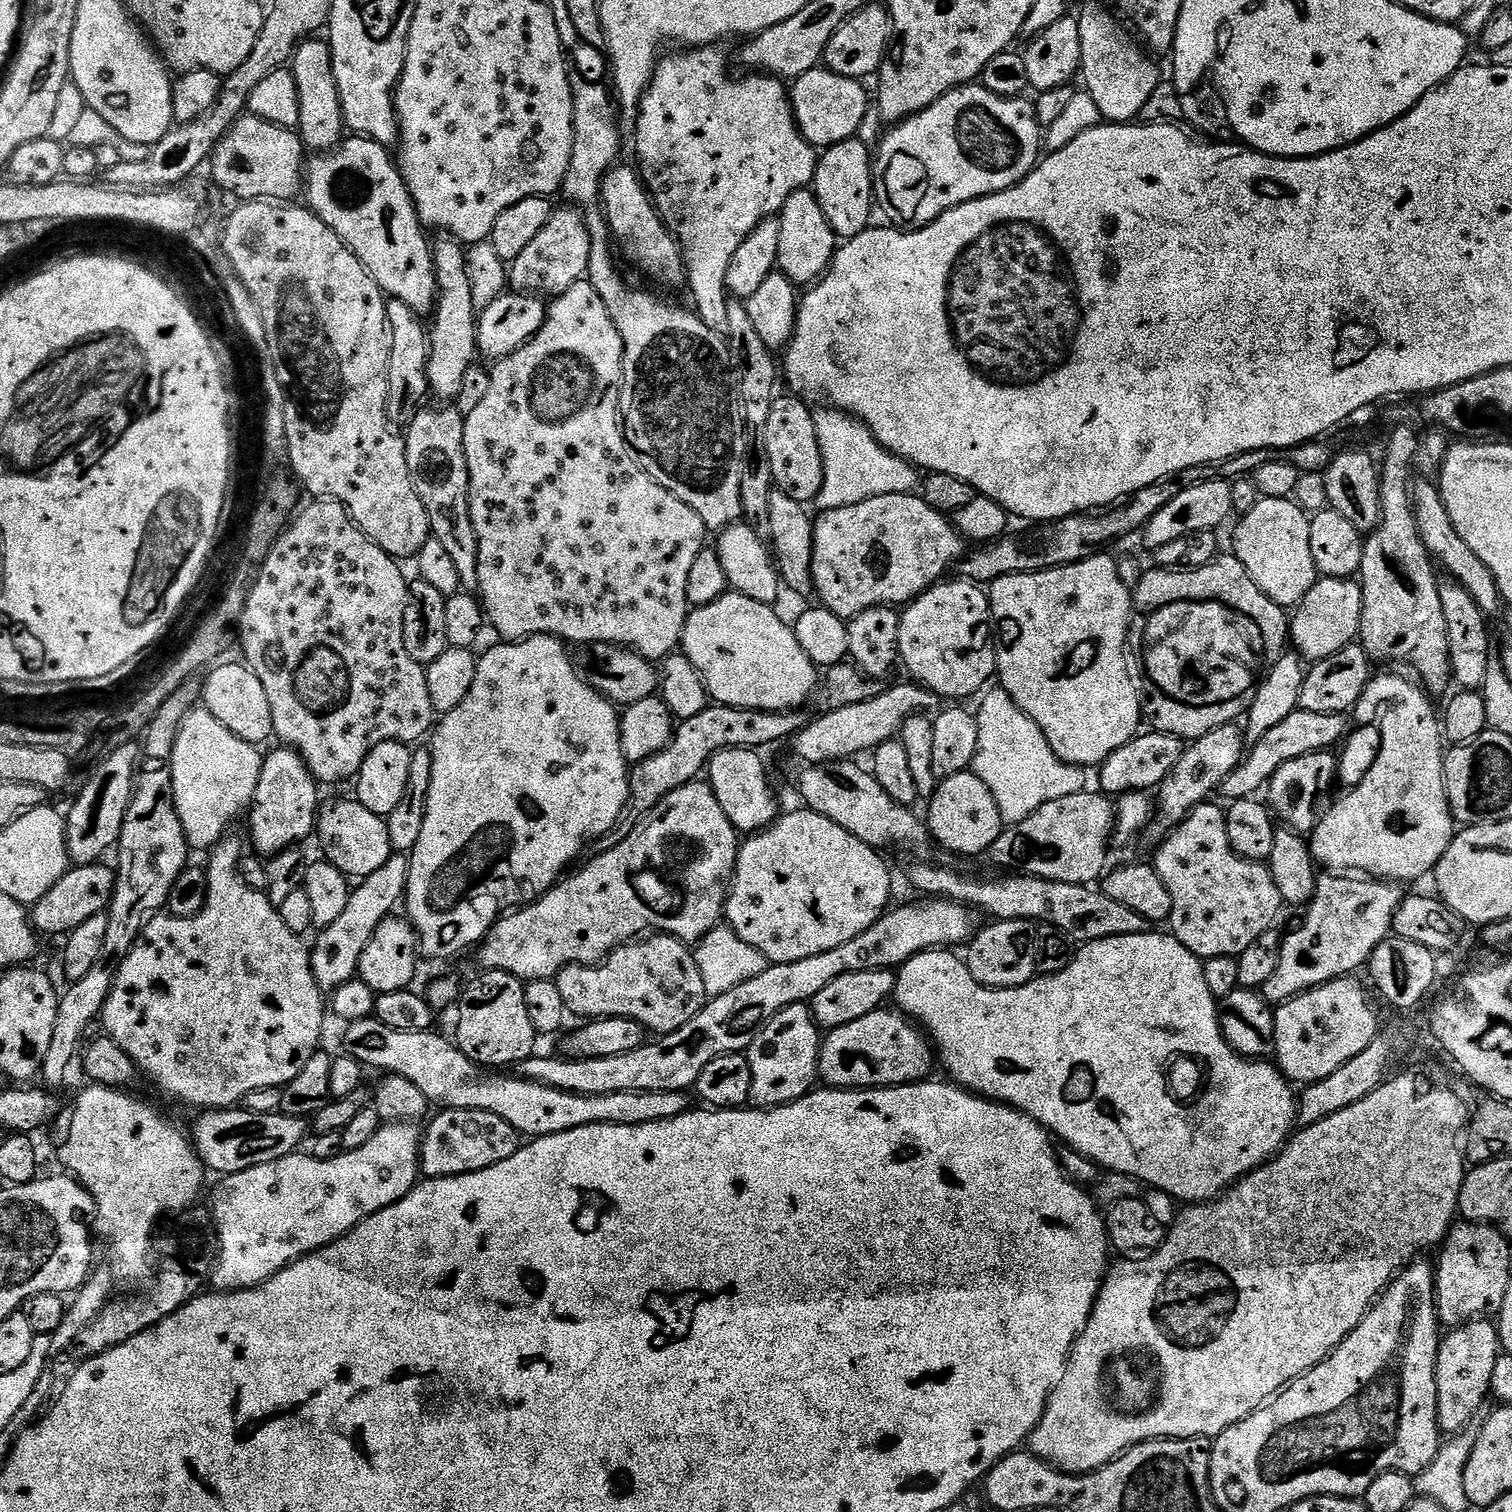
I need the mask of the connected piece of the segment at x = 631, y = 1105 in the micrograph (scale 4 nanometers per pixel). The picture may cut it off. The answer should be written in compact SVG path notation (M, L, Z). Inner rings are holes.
M369 1018L354 1020L347 1025L344 1032L343 1051L353 1056L359 1064L369 1069L381 1068L381 1073L410 1078L422 1094L433 1105L441 1109L446 1108L477 1108L486 1110L490 1114L498 1114L498 1118L506 1118L514 1130L520 1132L521 1137L535 1138L549 1136L566 1130L574 1130L578 1126L591 1124L645 1124L658 1122L666 1118L681 1116L689 1111L688 1096L682 1092L615 1092L614 1094L598 1094L597 1096L583 1096L566 1090L558 1090L554 1086L539 1084L533 1080L524 1079L523 1075L508 1076L512 1074L489 1074L481 1065L475 1064L466 1054L462 1054L451 1039L439 1036L436 1030L430 1032L407 1032L406 1030L393 1030L382 1021Z

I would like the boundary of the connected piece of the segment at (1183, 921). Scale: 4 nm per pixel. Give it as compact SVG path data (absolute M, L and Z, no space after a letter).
M1205 802L1199 804L1190 815L1179 826L1177 826L1168 837L1159 845L1160 848L1156 852L1156 860L1154 859L1154 867L1158 878L1162 878L1162 882L1166 882L1166 890L1170 890L1172 895L1172 919L1170 921L1171 935L1175 936L1178 942L1182 942L1182 946L1186 946L1186 950L1190 950L1199 956L1201 961L1210 958L1226 958L1227 956L1235 956L1239 958L1242 950L1248 949L1257 938L1262 938L1262 934L1266 934L1266 930L1270 930L1277 923L1275 920L1280 916L1280 908L1285 907L1282 894L1278 890L1278 886L1274 886L1274 878L1269 870L1267 863L1257 862L1255 860L1243 860L1236 851L1230 846L1230 834L1226 834L1226 812L1223 807L1212 804L1213 802Z

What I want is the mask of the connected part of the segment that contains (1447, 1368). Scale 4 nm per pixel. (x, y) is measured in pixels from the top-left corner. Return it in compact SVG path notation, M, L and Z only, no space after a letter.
M1488 1318L1472 1320L1459 1328L1453 1328L1441 1339L1436 1359L1438 1422L1441 1433L1455 1434L1463 1431L1474 1418L1478 1406L1489 1399L1494 1362L1498 1362L1501 1354L1500 1329Z

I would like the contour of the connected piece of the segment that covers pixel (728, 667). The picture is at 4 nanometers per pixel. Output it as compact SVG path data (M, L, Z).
M731 590L725 592L722 598L718 598L714 602L710 602L701 608L692 608L688 613L688 621L684 627L684 638L682 641L682 652L690 658L690 662L698 670L698 674L704 679L704 684L708 688L709 697L715 703L725 704L731 708L753 708L754 710L762 710L763 712L791 712L793 708L803 708L812 698L812 693L818 687L818 669L816 663L809 658L806 650L802 650L802 646L798 646L798 638L795 631L791 627L784 625L784 620L780 616L776 616L777 609L771 604L763 604L762 602L754 602L754 598L746 598L741 592L733 592Z

